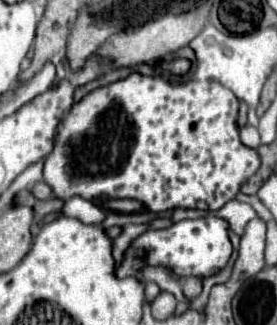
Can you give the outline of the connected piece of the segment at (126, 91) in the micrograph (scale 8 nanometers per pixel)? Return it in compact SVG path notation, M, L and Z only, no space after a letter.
M138 72L128 74L122 80L116 80L108 86L100 86L86 94L80 102L72 104L72 108L62 116L56 136L54 136L54 150L44 160L44 182L52 188L54 198L68 200L72 196L82 196L86 200L138 200L150 212L168 212L176 208L198 208L198 210L220 210L230 200L234 200L242 188L242 184L260 168L260 156L254 148L246 148L238 136L238 98L222 84L212 80L186 80L186 82L172 82L166 76L144 76Z

